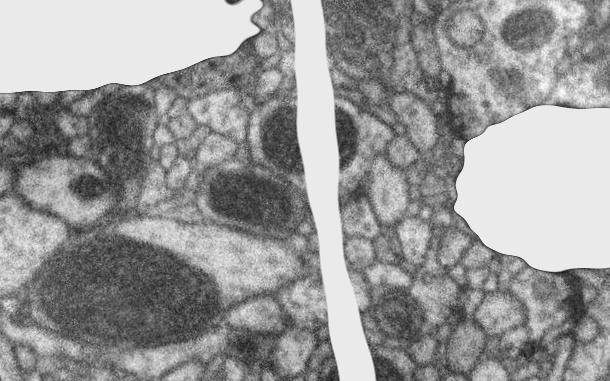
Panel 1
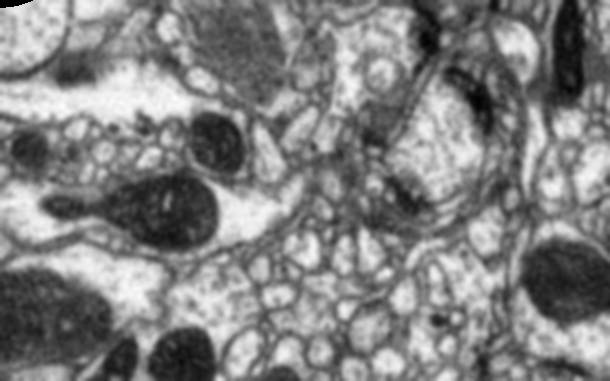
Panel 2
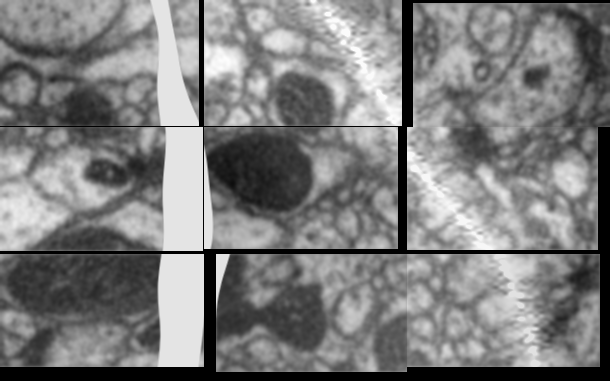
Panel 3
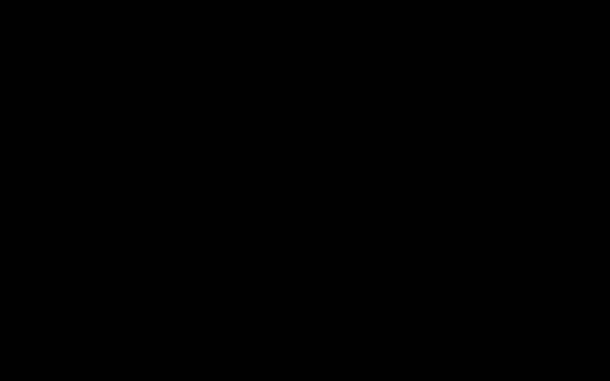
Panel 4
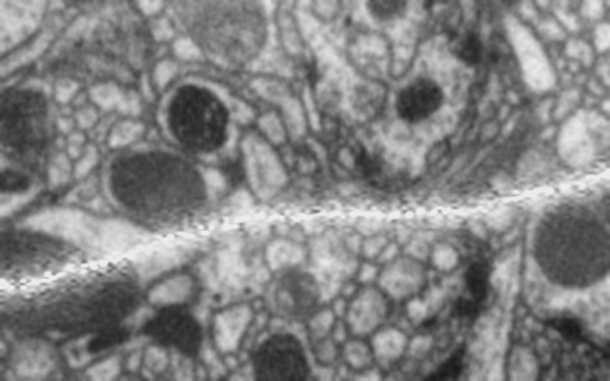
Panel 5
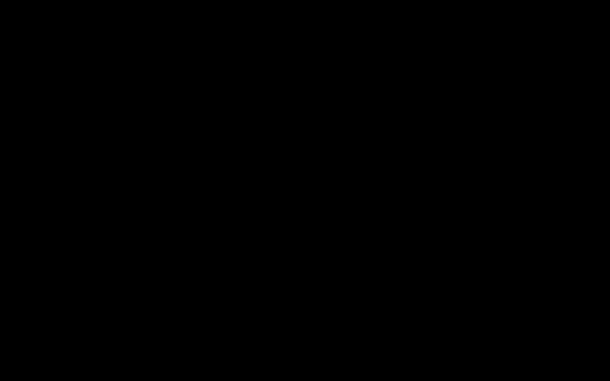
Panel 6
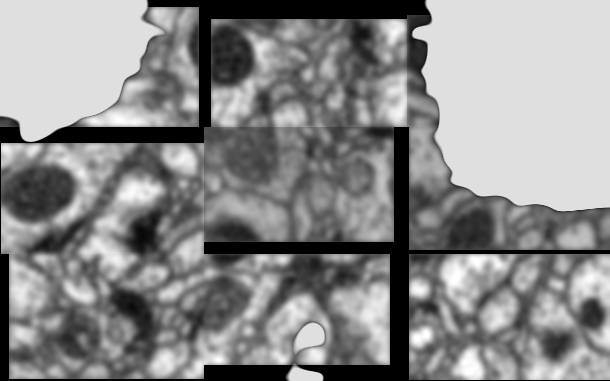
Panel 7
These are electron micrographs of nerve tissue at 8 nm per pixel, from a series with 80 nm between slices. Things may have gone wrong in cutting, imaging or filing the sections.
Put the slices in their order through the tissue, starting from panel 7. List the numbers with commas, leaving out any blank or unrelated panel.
7, 1, 5, 3, 2

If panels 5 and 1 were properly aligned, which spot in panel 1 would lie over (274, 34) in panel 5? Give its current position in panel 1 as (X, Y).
(409, 54)

